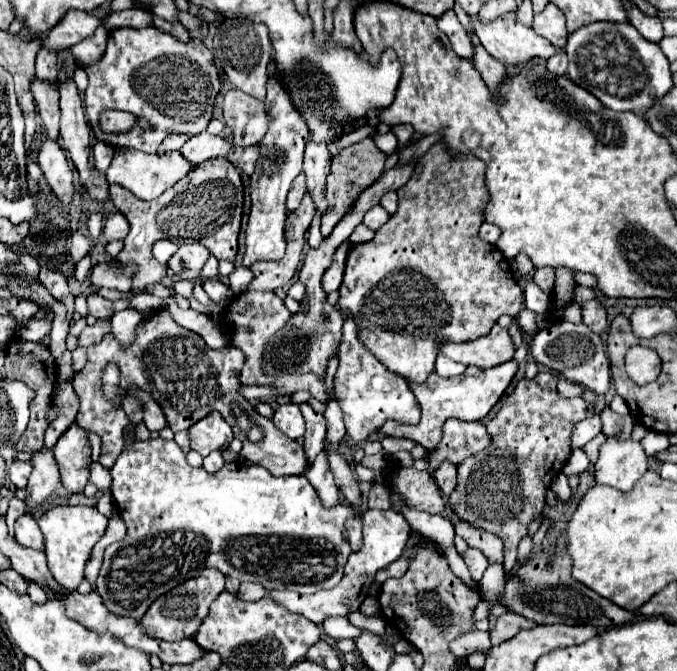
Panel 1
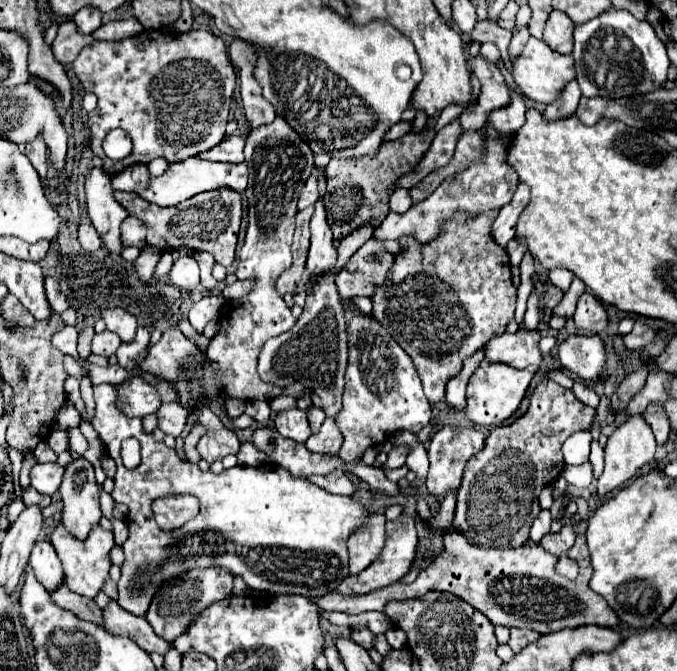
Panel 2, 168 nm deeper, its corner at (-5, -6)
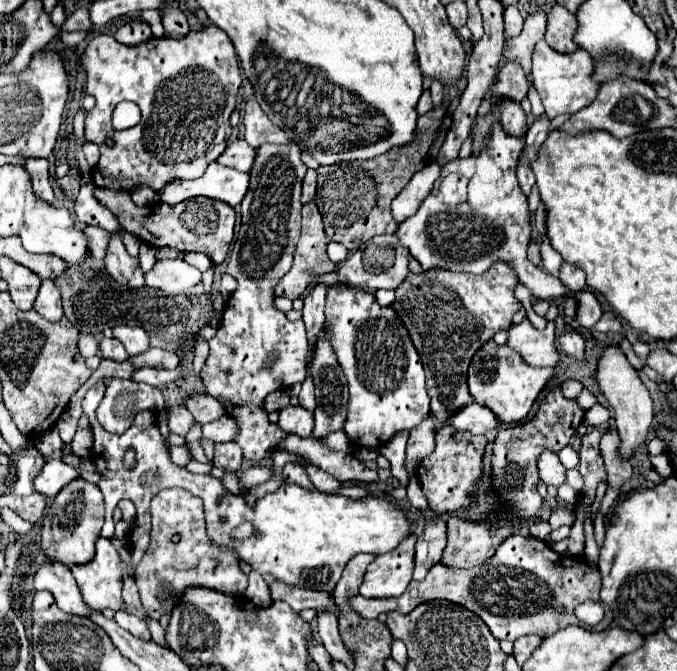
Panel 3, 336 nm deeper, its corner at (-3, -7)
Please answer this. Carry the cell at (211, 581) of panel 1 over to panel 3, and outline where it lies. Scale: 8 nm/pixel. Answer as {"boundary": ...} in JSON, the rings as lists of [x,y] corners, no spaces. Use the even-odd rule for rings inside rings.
{"boundary":[[[163,489],[151,501],[151,519],[151,541],[137,565],[135,583],[139,587],[141,603],[153,619],[171,611],[181,593],[193,585],[217,589],[227,595],[245,595],[247,575],[239,567],[239,555],[235,555],[235,551],[227,551],[227,547],[215,547],[215,543],[207,539],[203,503],[199,497],[183,489]],[[173,535],[181,535],[181,541],[173,543]]]}

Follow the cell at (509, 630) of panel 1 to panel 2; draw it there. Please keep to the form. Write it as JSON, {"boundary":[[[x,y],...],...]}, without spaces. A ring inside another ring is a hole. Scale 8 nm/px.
{"boundary":[[[511,628],[511,636],[509,636],[509,648],[513,652],[521,652],[523,646],[539,640],[541,634],[533,632],[533,630],[525,630],[525,628]]]}

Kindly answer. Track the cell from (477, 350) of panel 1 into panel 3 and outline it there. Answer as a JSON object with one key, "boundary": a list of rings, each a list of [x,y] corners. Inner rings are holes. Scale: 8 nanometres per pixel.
{"boundary":[[[525,317],[521,323],[511,325],[507,345],[511,349],[519,351],[523,355],[525,363],[529,363],[531,367],[555,367],[559,361],[559,351],[555,349],[555,323],[547,323],[547,327],[541,331],[541,329],[535,329],[531,325],[531,321]]]}

